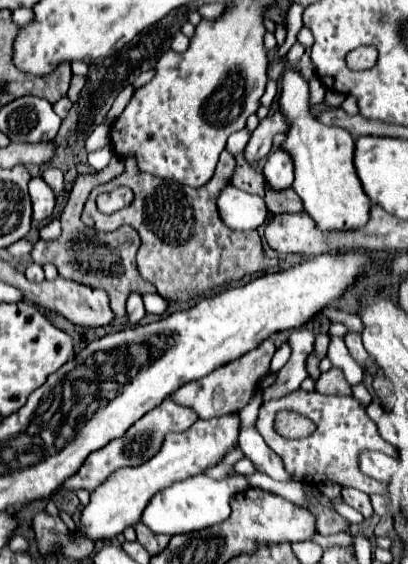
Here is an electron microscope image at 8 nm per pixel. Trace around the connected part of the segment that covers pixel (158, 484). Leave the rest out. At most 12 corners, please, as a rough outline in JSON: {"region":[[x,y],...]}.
{"region":[[239,415],[167,435],[159,455],[91,491],[75,537],[113,539],[151,497],[215,465]]}

